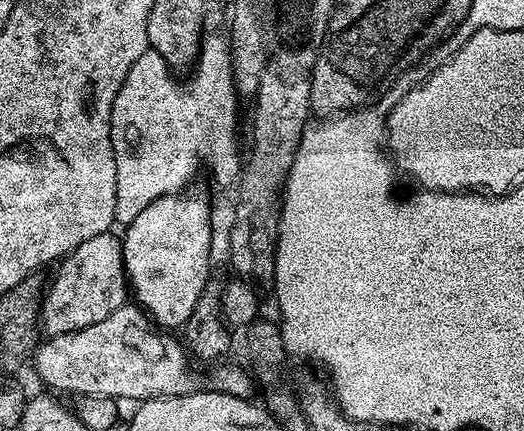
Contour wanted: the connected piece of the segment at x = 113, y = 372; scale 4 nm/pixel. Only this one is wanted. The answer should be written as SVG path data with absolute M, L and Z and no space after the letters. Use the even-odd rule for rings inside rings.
M124 305L118 307L105 321L97 321L97 325L89 325L80 331L52 335L44 338L34 350L33 365L35 371L56 392L72 391L72 396L100 395L116 401L123 399L160 399L174 395L190 395L193 390L191 384L191 367L187 364L188 352L184 344L174 339L174 334L155 326L150 315L138 305Z

